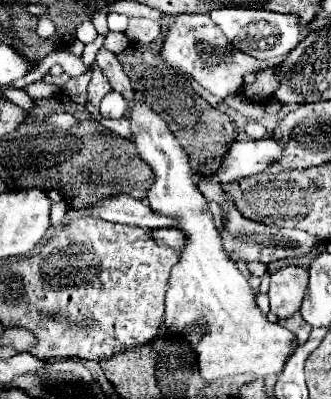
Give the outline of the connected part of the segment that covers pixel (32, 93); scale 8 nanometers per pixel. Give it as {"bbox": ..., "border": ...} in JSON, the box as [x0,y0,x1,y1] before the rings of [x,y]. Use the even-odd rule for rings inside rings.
{"bbox":[23,81,59,99],"border":[[[35,81],[35,83],[27,85],[23,91],[25,91],[29,97],[35,97],[35,99],[47,99],[47,97],[53,97],[53,95],[59,91],[59,87],[57,87],[57,85],[47,85],[47,83],[43,83],[43,81]]]}

